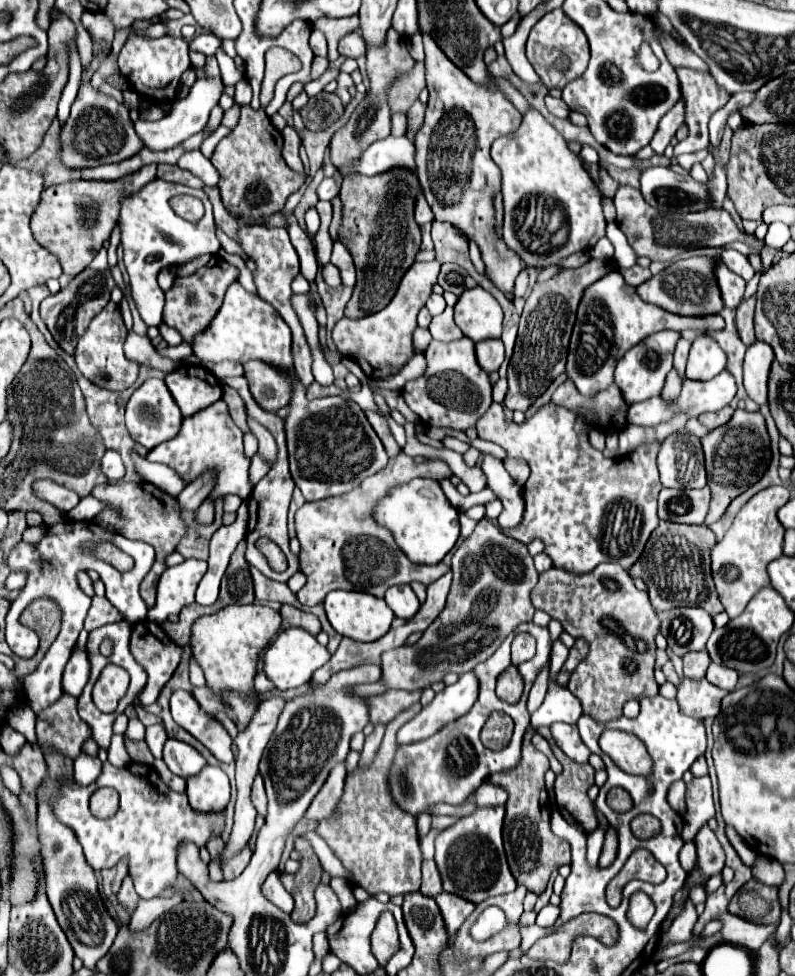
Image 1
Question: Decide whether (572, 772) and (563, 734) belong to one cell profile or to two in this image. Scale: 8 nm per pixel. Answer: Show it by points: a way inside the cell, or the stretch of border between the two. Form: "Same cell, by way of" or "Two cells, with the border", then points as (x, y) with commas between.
Two cells, with the border (550, 726), (555, 743), (567, 754), (567, 757), (582, 764), (588, 763)

